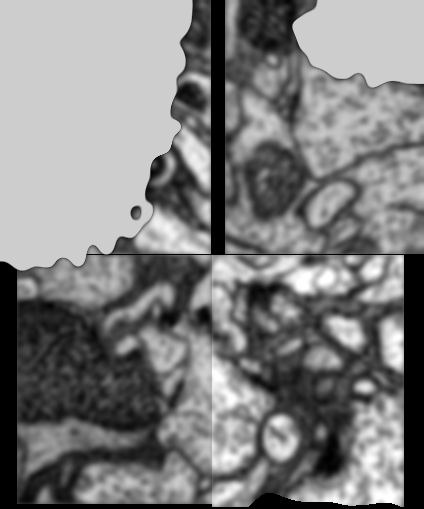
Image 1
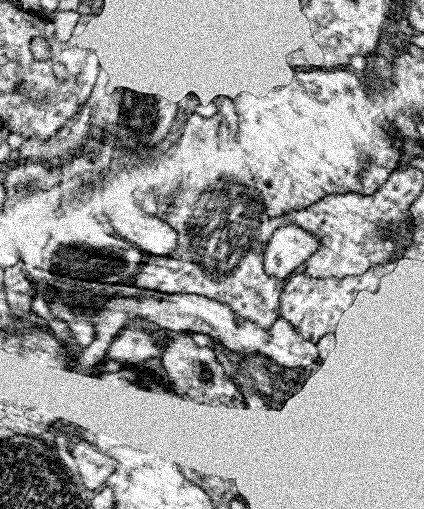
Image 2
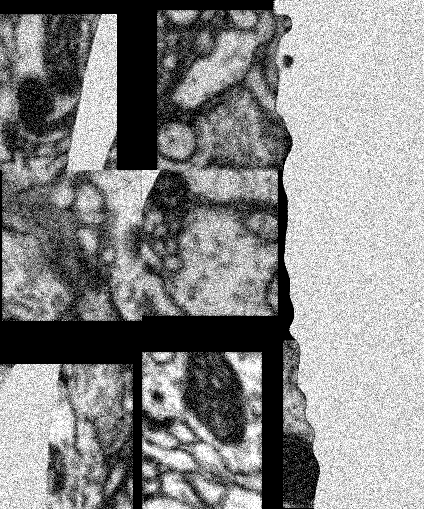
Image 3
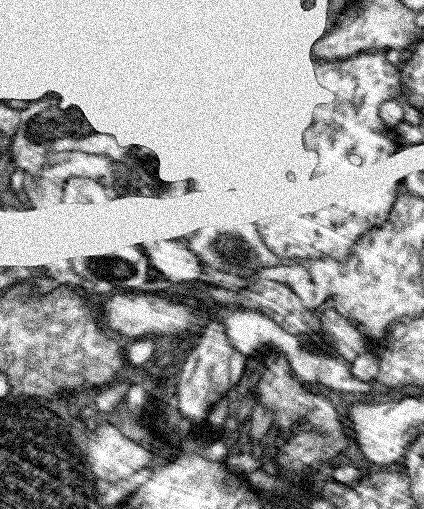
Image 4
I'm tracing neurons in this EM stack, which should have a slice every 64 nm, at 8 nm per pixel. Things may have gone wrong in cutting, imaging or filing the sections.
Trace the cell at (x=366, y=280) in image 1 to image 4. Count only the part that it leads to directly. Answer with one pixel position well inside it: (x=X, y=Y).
(x=365, y=370)

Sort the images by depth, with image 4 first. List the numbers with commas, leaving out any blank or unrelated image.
4, 1, 2, 3

